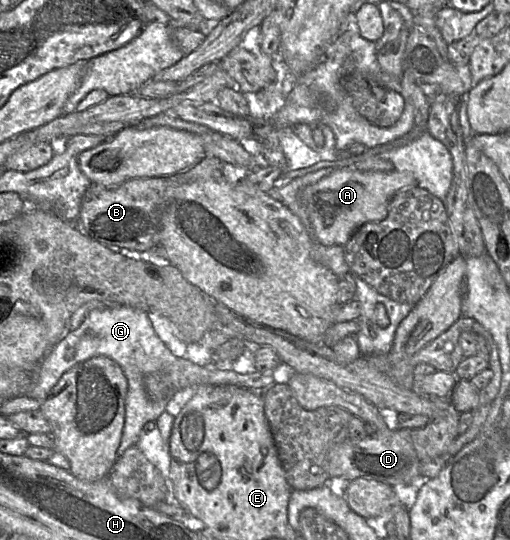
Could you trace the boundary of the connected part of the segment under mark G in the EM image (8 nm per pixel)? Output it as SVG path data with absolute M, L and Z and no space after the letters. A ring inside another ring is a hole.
M111 305L90 311L76 329L64 334L40 361L35 369L34 379L24 395L43 401L67 370L95 356L105 356L115 361L128 383L124 425L116 452L117 457L138 442L144 424L156 421L165 412L168 402L178 390L197 388L201 385L234 385L264 391L275 382L273 371L240 374L230 370L231 364L201 367L189 360L175 357L156 334L147 312L127 306ZM153 372L162 372L171 380L170 392L164 401L152 401L145 392L143 378Z

